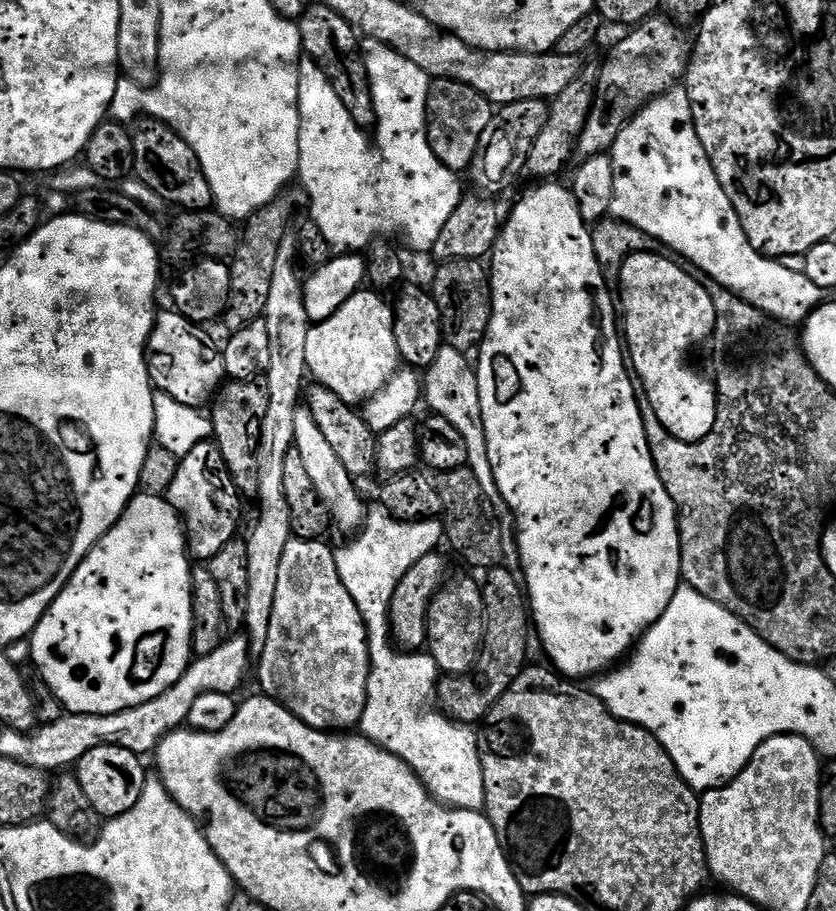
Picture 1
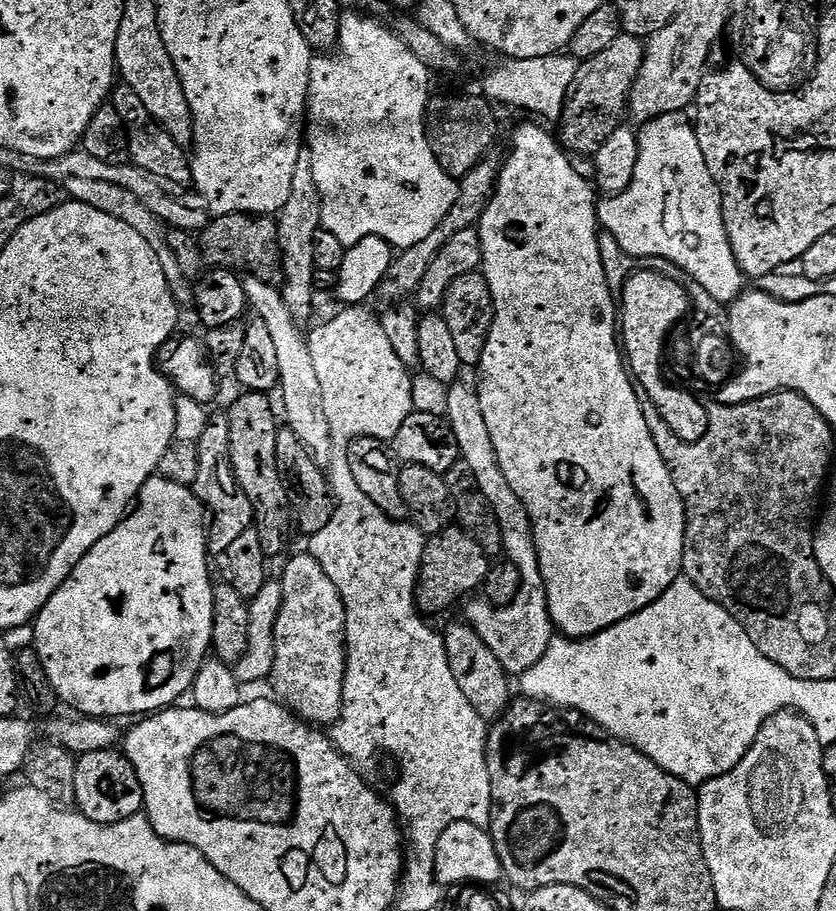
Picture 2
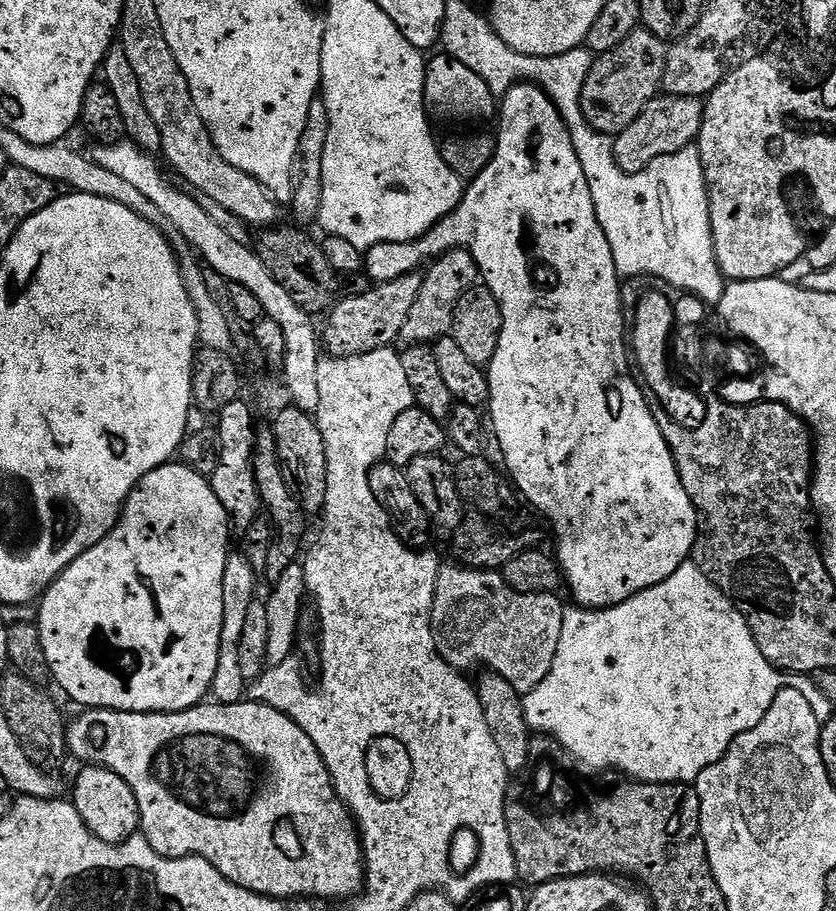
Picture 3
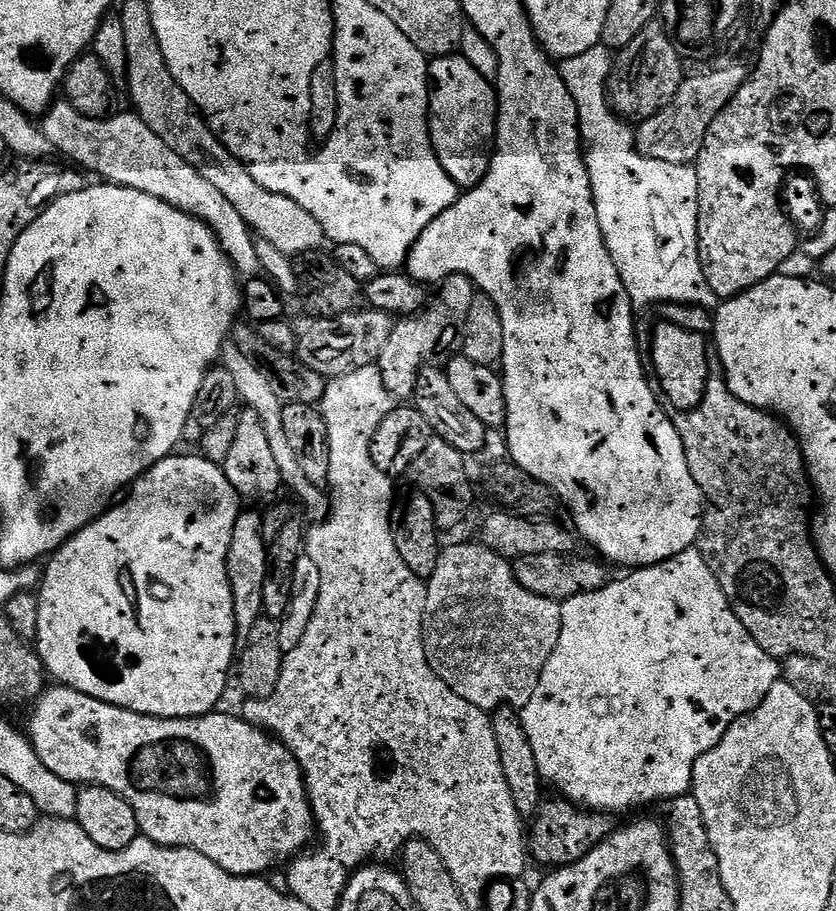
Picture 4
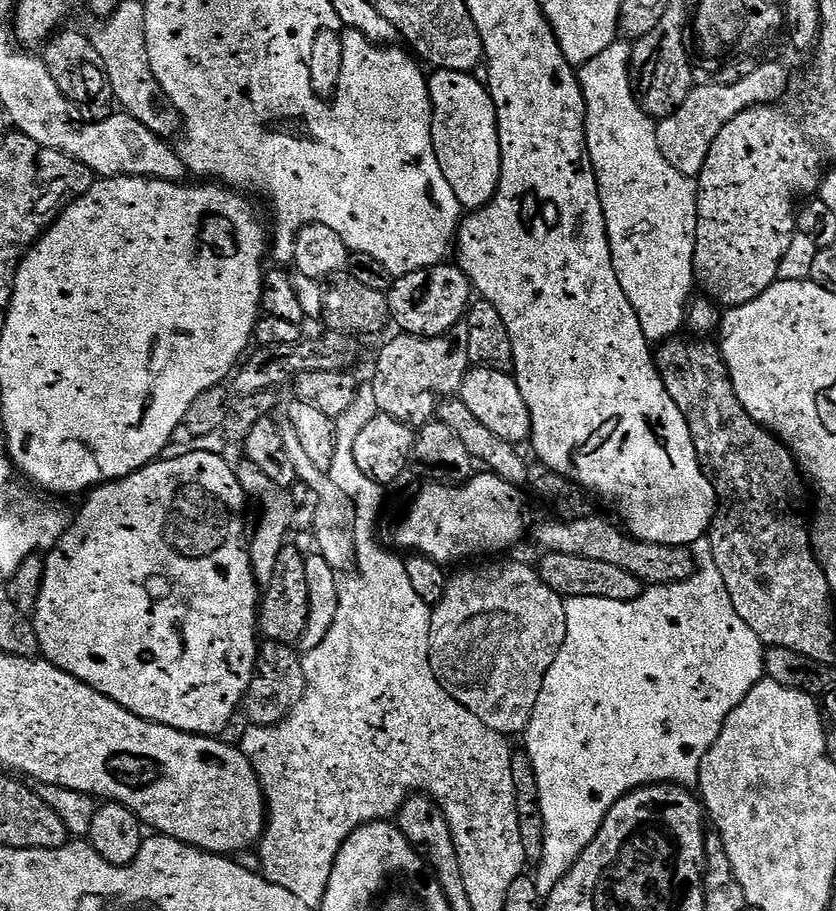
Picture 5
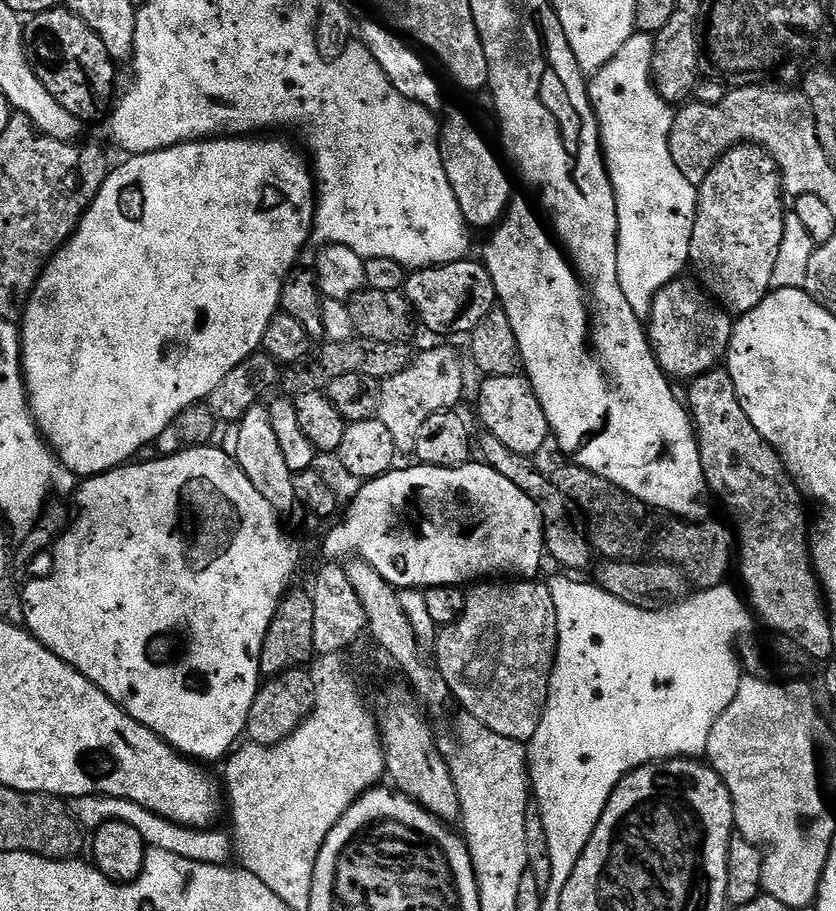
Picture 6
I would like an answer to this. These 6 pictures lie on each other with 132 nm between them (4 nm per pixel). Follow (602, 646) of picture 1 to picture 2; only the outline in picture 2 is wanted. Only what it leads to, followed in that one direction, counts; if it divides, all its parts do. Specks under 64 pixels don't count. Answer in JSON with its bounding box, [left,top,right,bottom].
[478,124,684,638]

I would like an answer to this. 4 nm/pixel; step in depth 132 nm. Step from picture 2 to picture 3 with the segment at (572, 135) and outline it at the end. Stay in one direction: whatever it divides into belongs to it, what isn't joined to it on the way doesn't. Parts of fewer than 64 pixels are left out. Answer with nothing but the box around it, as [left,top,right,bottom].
[582,26,668,138]

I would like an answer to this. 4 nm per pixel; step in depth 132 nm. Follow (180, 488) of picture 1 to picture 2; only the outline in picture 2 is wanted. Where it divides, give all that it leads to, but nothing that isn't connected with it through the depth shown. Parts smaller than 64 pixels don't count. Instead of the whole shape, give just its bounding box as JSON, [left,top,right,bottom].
[191,415,254,554]

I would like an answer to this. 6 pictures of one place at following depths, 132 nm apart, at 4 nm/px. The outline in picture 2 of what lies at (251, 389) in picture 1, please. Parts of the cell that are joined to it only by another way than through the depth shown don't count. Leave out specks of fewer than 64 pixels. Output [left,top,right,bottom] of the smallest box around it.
[226,391,294,557]

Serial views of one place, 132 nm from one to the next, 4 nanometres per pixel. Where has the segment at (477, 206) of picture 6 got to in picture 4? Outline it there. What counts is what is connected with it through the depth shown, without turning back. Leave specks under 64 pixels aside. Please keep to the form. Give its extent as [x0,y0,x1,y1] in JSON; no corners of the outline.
[428,54,496,190]

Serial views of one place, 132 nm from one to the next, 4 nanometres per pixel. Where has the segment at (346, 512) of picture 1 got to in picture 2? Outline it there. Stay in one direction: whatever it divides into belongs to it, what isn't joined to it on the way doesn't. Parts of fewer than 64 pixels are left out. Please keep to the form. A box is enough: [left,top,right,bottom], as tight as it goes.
[243,274,332,466]

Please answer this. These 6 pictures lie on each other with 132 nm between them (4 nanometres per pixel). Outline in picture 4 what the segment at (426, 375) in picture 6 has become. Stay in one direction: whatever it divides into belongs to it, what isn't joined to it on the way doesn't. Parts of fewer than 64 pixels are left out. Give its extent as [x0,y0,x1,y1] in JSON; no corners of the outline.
[378,274,478,398]

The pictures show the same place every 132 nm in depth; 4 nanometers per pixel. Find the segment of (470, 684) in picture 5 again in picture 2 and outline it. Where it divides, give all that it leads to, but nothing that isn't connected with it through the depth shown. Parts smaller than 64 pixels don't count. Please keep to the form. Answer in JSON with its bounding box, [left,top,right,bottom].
[463,491,556,676]

